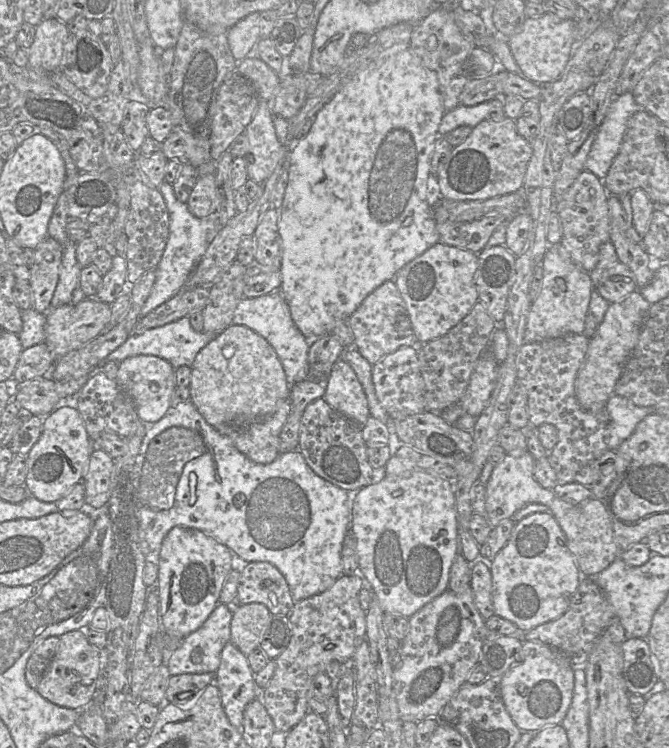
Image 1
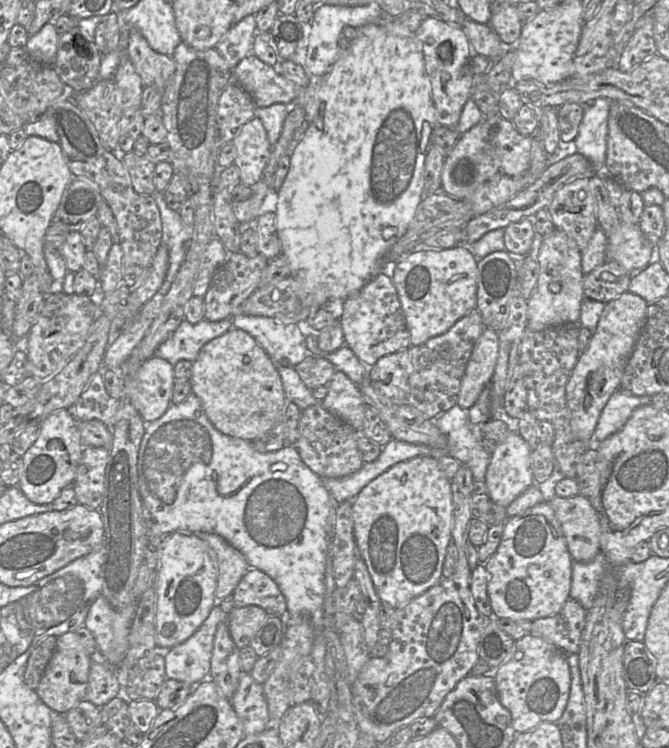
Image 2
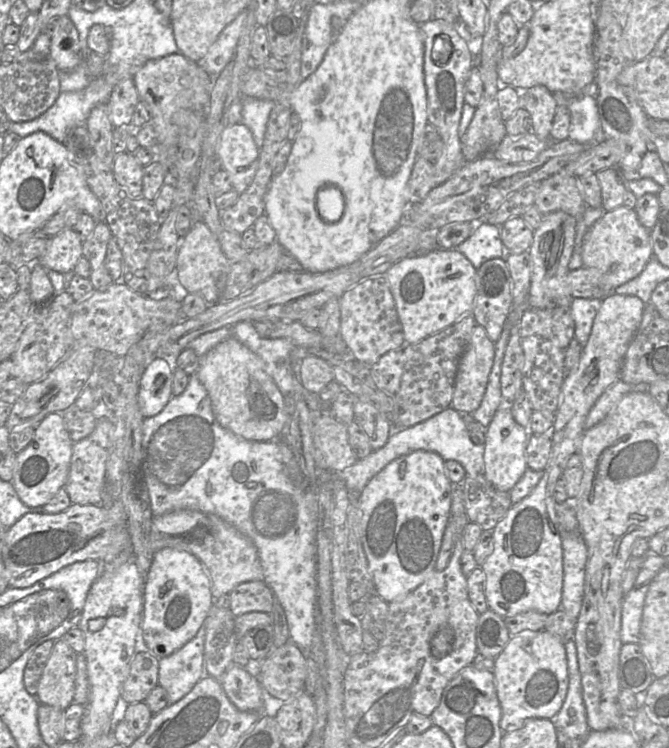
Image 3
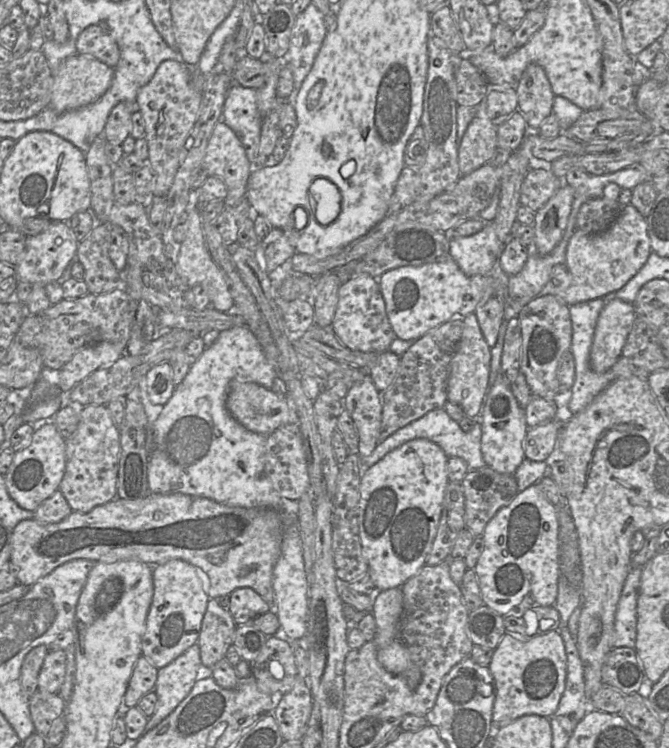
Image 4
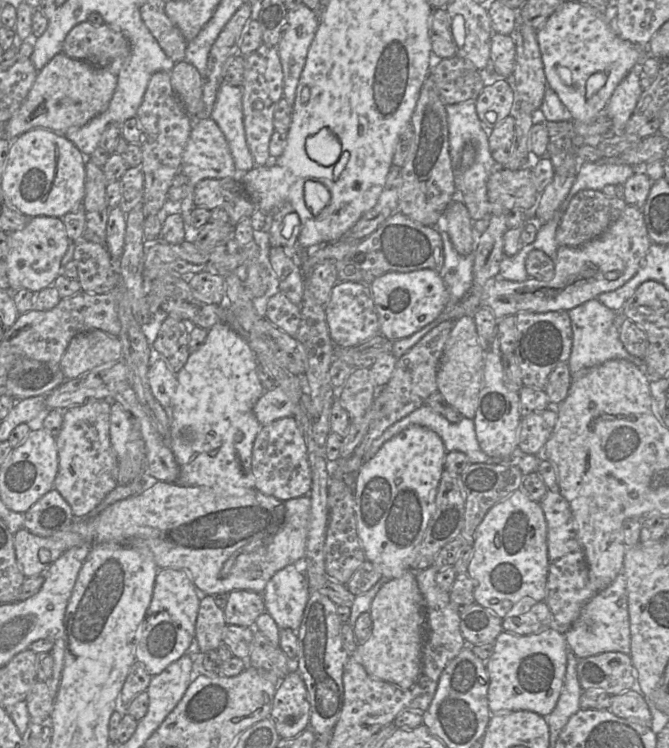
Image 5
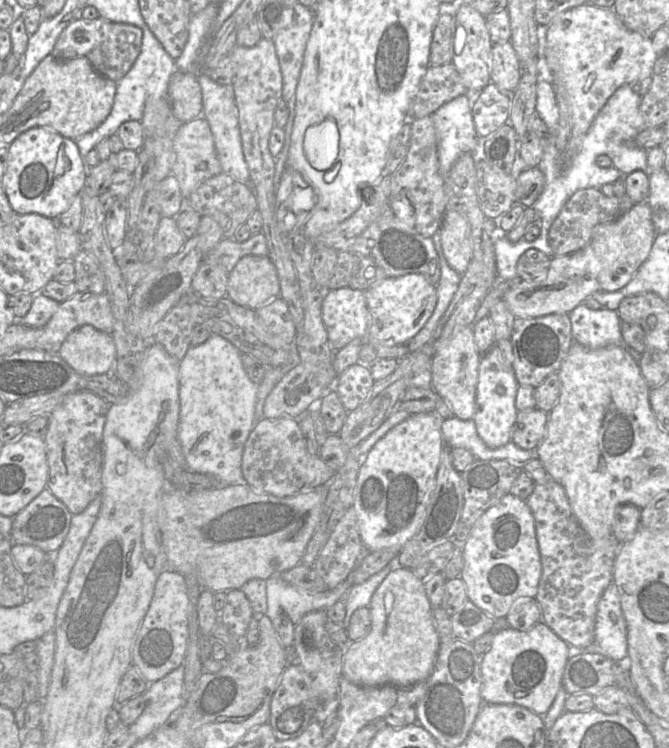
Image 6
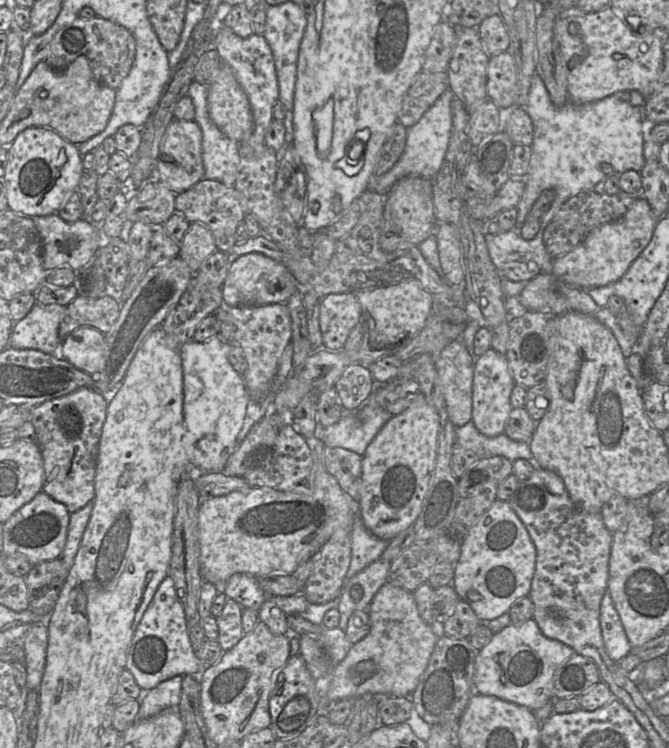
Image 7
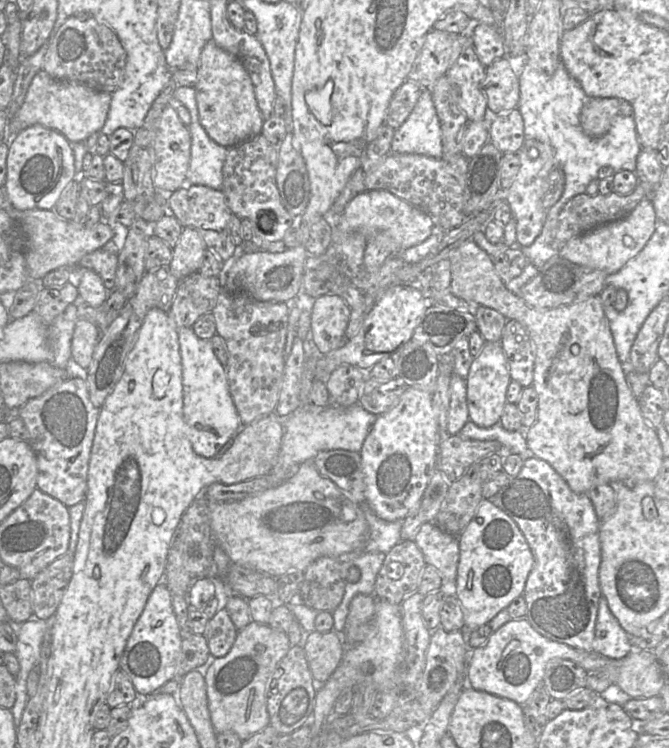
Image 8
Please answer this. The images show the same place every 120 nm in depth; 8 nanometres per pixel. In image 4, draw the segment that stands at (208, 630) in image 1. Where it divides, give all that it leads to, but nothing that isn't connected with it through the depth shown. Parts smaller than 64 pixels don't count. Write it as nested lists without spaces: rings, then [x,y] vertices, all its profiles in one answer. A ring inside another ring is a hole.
[[[195,643],[171,663],[158,669],[154,687],[157,703],[148,719],[146,732],[157,726],[187,697],[197,681],[201,665],[200,649]]]

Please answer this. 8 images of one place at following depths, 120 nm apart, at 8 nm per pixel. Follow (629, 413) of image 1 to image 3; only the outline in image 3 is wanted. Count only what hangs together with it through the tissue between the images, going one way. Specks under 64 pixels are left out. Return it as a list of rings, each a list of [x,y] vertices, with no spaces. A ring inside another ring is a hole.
[[[622,379],[611,384],[591,408],[585,422],[585,430],[600,423],[625,395],[634,392],[649,393],[649,384],[628,384]]]

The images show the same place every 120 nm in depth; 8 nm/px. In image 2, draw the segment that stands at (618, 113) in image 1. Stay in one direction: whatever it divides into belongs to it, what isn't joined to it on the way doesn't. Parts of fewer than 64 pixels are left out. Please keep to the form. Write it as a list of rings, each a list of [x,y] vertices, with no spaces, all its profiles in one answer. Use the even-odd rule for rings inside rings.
[[[597,98],[585,104],[584,115],[579,125],[578,135],[568,150],[586,157],[595,174],[603,174],[606,164],[608,118],[611,99]]]

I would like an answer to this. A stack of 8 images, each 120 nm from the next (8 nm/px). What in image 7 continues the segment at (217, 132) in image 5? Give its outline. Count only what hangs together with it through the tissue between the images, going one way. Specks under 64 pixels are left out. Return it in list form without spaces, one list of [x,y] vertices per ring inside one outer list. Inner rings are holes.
[[[173,119],[169,124],[160,145],[160,153],[156,164],[156,174],[153,178],[158,178],[175,194],[190,189],[204,178],[202,131],[195,120],[187,121]]]

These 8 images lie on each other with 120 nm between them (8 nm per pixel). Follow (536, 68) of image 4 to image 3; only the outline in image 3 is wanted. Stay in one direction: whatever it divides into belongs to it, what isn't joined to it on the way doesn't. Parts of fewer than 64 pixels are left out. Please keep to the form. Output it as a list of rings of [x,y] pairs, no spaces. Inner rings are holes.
[[[537,85],[521,93],[521,106],[530,114],[532,132],[542,140],[551,140],[550,131],[559,99],[545,86]]]

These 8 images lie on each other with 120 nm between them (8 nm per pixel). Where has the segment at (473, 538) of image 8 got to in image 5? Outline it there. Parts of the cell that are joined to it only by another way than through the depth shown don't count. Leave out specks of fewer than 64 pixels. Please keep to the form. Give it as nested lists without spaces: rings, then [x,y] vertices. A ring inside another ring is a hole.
[[[521,490],[514,491],[506,499],[493,506],[477,527],[473,542],[473,555],[467,574],[474,583],[474,599],[477,604],[489,609],[504,619],[517,603],[526,604],[528,610],[534,603],[545,601],[549,571],[547,523],[539,504],[530,500]]]

